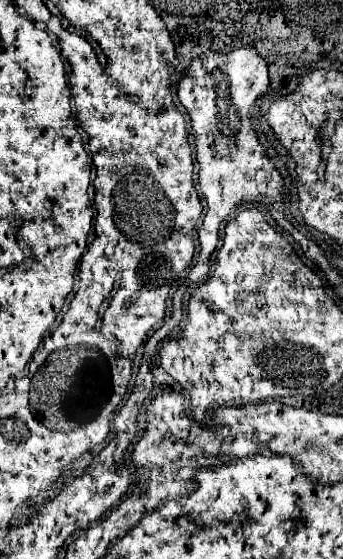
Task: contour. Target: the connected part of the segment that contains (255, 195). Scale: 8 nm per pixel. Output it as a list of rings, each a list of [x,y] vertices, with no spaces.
[[[237,48],[233,52],[205,52],[187,66],[177,84],[177,96],[191,118],[191,134],[195,136],[195,154],[199,162],[199,184],[207,200],[207,214],[197,228],[199,234],[199,258],[190,269],[190,283],[203,282],[209,270],[211,254],[219,240],[219,224],[231,216],[241,204],[263,204],[271,218],[287,230],[303,252],[309,248],[309,238],[297,230],[283,214],[281,186],[283,178],[265,156],[265,148],[259,144],[257,134],[249,122],[249,110],[255,100],[269,90],[269,74],[265,60],[255,48]]]

